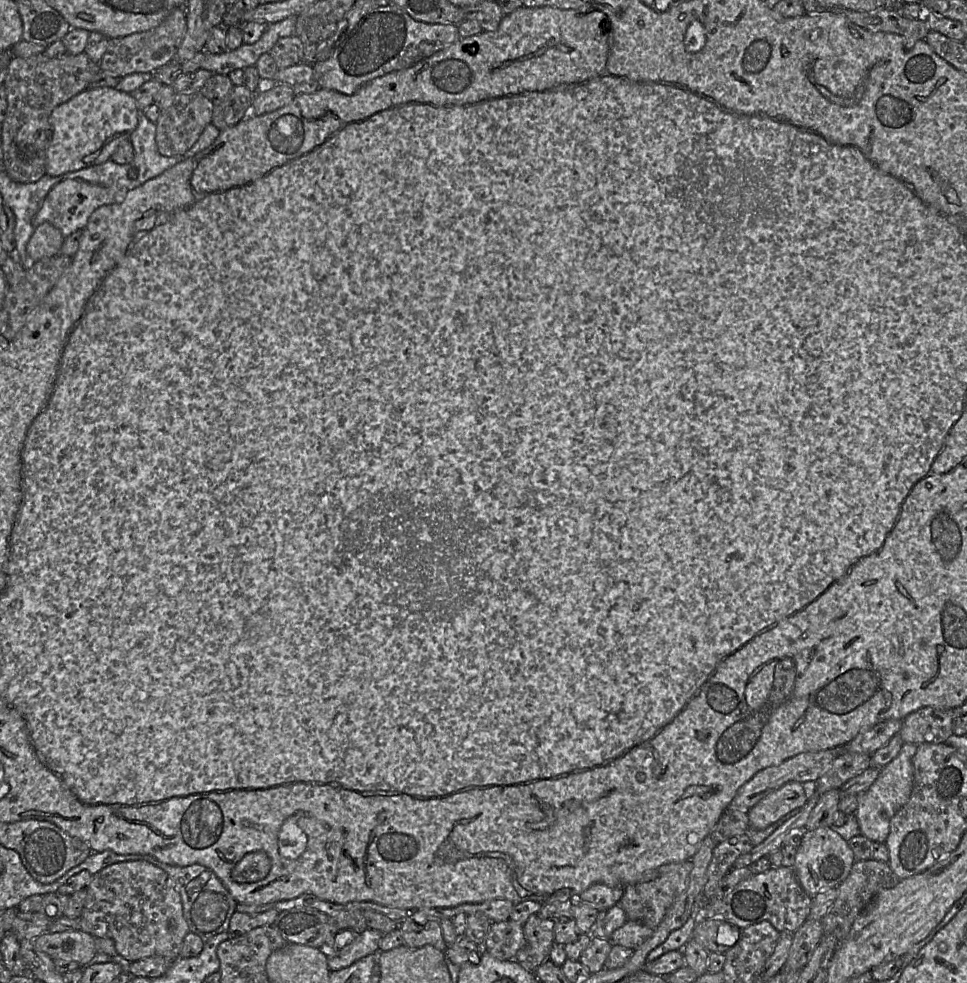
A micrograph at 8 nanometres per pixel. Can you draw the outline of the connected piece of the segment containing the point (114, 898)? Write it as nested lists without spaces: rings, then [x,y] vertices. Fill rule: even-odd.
[[[144,860],[114,863],[92,875],[86,891],[87,896],[80,916],[82,931],[95,938],[112,939],[117,953],[130,962],[153,956],[168,960],[181,957],[180,951],[190,930],[183,915],[181,895],[173,879],[163,869]]]

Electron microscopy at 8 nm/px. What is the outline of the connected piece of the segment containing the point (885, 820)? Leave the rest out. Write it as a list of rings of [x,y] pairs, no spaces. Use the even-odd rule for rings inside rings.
[[[904,743],[899,754],[880,770],[874,783],[857,794],[858,807],[854,814],[859,824],[860,834],[872,842],[886,841],[892,817],[909,800],[913,786],[913,757],[916,750],[917,745]]]

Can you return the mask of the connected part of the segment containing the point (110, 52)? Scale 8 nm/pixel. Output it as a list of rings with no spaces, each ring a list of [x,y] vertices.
[[[177,7],[152,29],[109,39],[107,50],[99,63],[100,68],[120,78],[133,73],[153,73],[173,59],[184,39],[185,32],[185,9]]]

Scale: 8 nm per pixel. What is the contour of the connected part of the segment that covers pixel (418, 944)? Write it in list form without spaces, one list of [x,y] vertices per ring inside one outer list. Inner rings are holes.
[[[411,918],[402,920],[399,929],[405,945],[409,948],[421,948],[429,945],[444,952],[448,945],[443,938],[440,920],[429,920],[425,924],[417,924]]]

